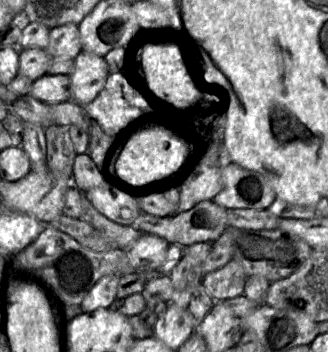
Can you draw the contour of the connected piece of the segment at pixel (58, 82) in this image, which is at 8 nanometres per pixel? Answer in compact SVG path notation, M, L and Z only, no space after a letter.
M45 74L32 83L29 94L47 104L70 101L70 76Z

